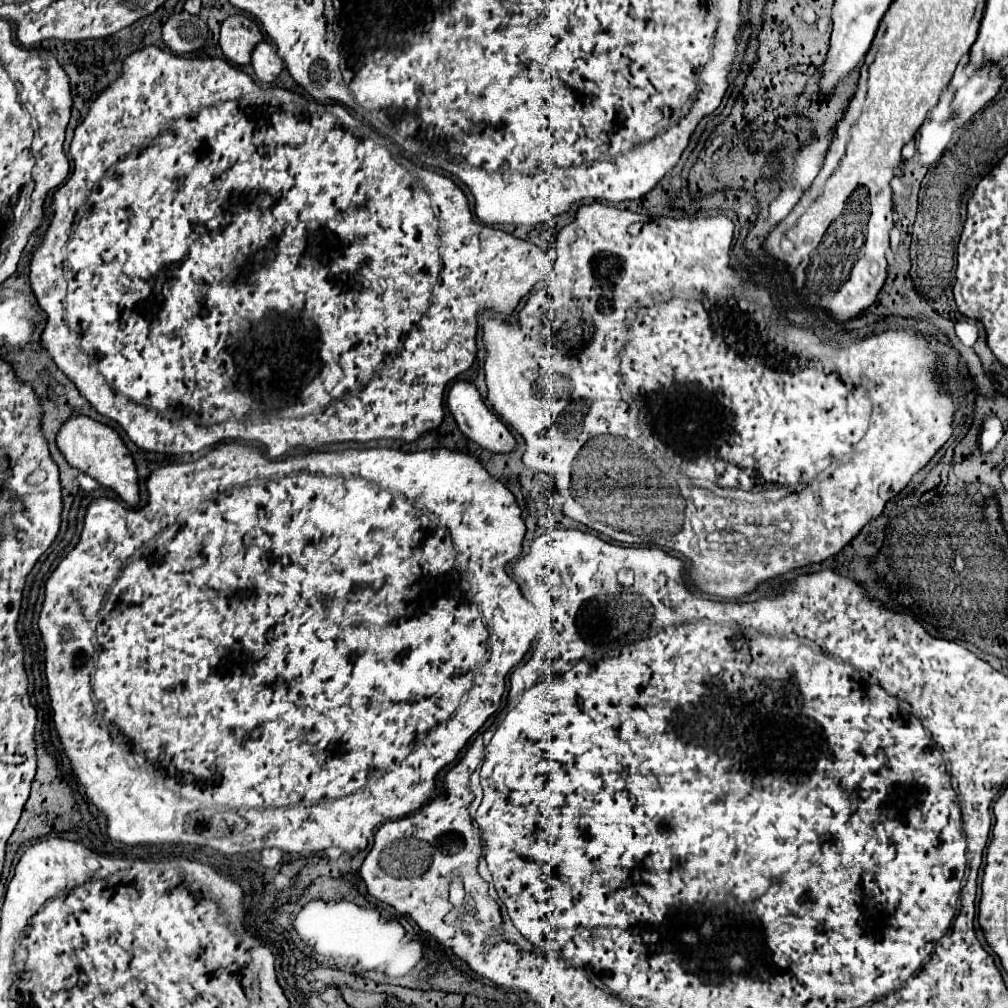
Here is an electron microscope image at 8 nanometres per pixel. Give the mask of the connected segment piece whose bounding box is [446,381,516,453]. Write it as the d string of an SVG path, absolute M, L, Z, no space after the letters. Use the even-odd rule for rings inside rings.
M456 381L456 383L450 387L446 401L448 401L448 409L452 411L452 415L454 415L456 423L458 423L458 427L460 427L460 431L462 431L468 439L472 439L474 443L478 443L480 447L484 447L484 449L488 449L488 451L508 453L508 451L514 449L516 441L514 441L512 433L510 433L508 427L504 425L504 421L500 421L500 417L486 407L486 403L482 401L482 397L480 397L480 393L478 393L478 389L476 389L474 383L470 383L470 381Z

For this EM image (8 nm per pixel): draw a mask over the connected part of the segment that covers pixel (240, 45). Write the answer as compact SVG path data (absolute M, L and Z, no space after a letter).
M234 15L222 23L220 47L228 61L236 65L250 65L254 47L264 41L262 29L248 15Z

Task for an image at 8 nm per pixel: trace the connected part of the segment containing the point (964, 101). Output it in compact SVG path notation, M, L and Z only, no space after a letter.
M988 61L984 67L974 71L968 83L956 91L956 97L952 103L952 113L954 113L954 119L958 119L958 125L968 121L980 107L992 101L994 95L998 95L1004 79L1006 77L1002 75L1000 63Z

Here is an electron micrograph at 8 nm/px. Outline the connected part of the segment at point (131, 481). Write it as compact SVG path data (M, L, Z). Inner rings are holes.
M78 415L78 419L70 419L70 423L62 427L62 435L58 435L58 447L62 447L62 453L66 455L66 461L72 467L90 475L100 485L112 489L130 507L138 505L140 487L138 487L138 473L136 473L134 459L126 449L126 445L122 443L120 435L112 427L102 425L90 417Z

